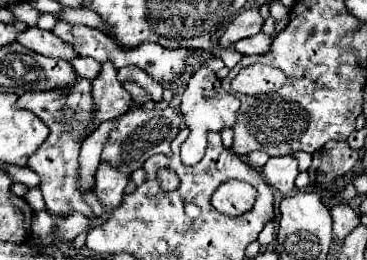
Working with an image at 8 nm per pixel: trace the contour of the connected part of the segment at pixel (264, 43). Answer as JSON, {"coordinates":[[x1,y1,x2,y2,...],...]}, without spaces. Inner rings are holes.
{"coordinates":[[259,32,257,36,245,38,243,42,237,42,233,48,241,54,267,54,271,50,271,42,273,38,267,36,265,32]]}

